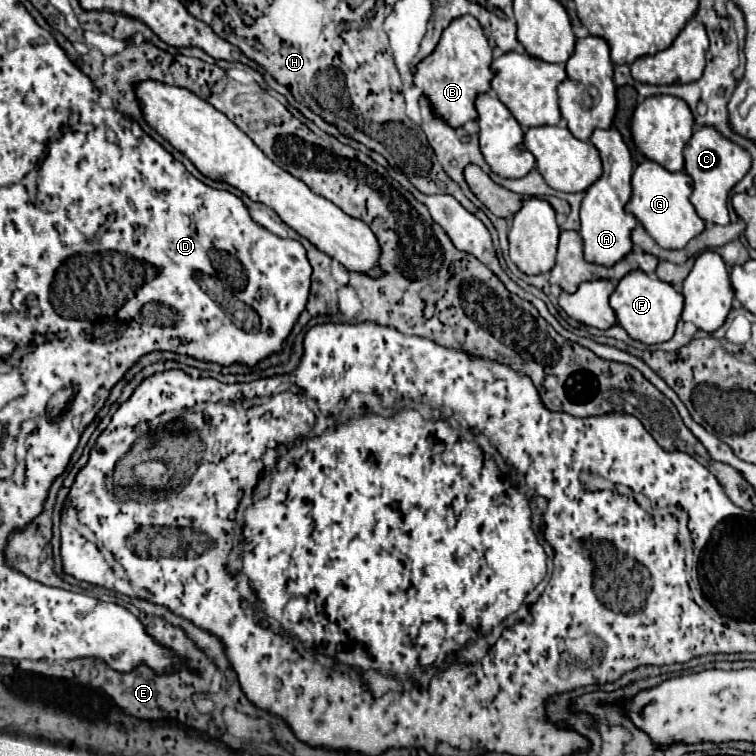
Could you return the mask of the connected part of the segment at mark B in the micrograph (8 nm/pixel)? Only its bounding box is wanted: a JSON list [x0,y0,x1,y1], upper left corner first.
[414,16,494,128]

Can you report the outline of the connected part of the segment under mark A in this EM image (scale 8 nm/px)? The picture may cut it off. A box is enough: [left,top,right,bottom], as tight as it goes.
[580,128,638,266]

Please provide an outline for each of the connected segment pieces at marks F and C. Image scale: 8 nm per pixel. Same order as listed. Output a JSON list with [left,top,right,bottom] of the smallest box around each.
[[610,270,684,344],[684,128,750,226]]

